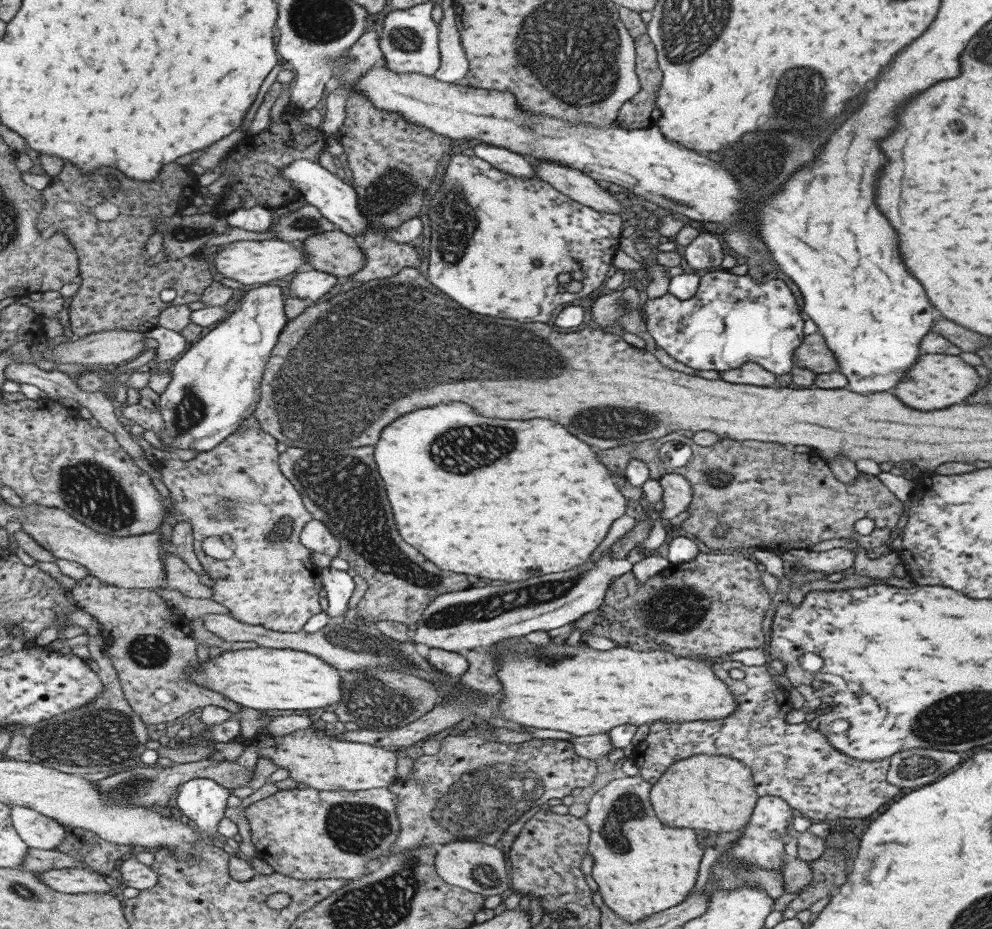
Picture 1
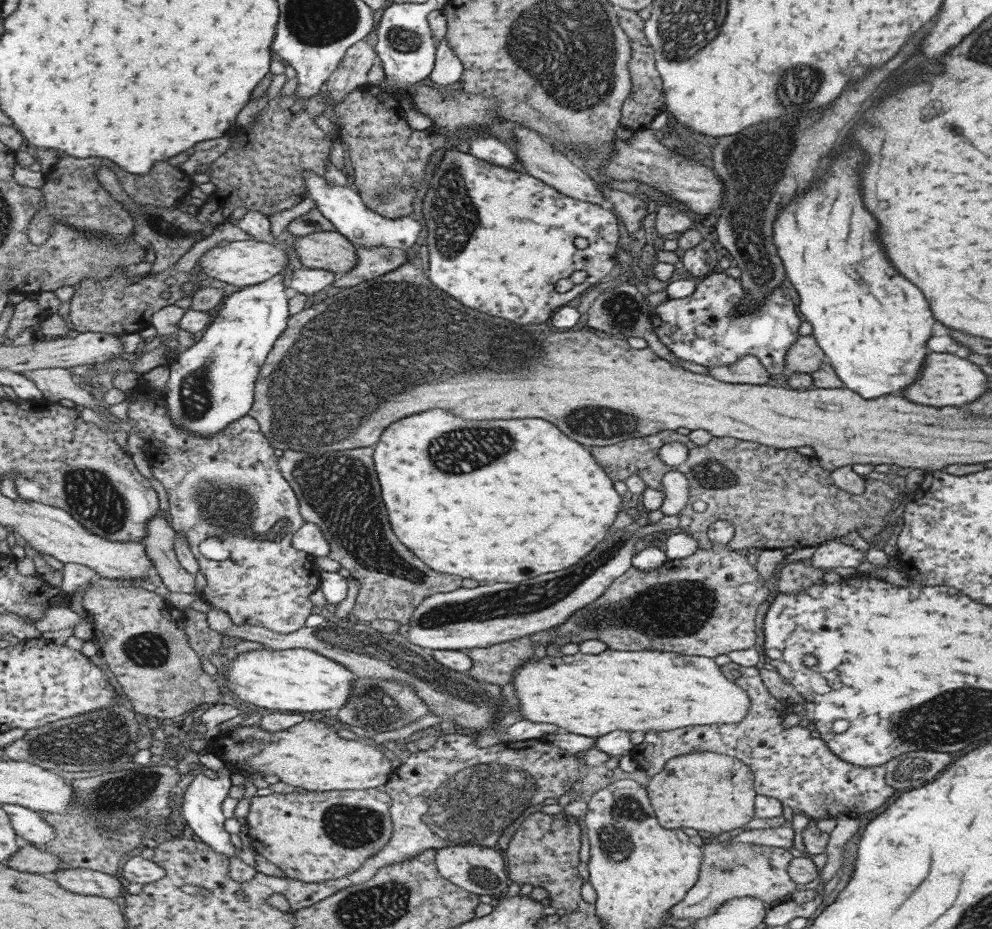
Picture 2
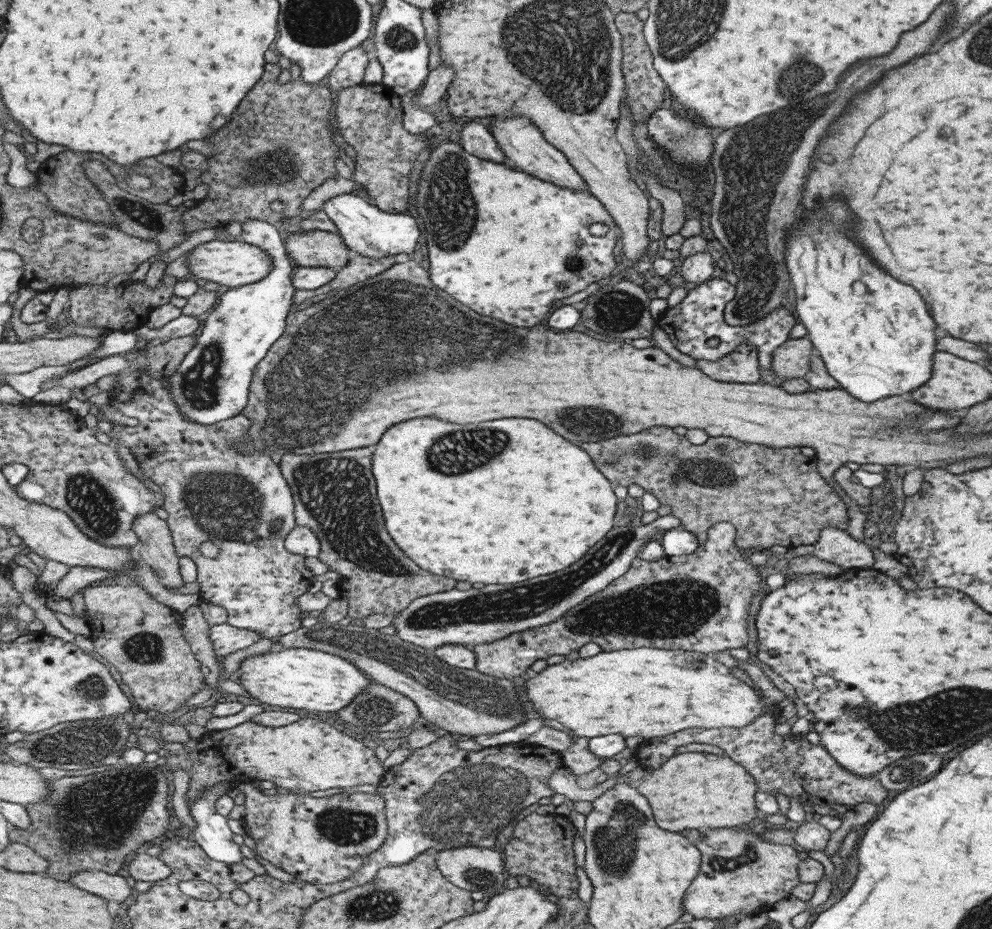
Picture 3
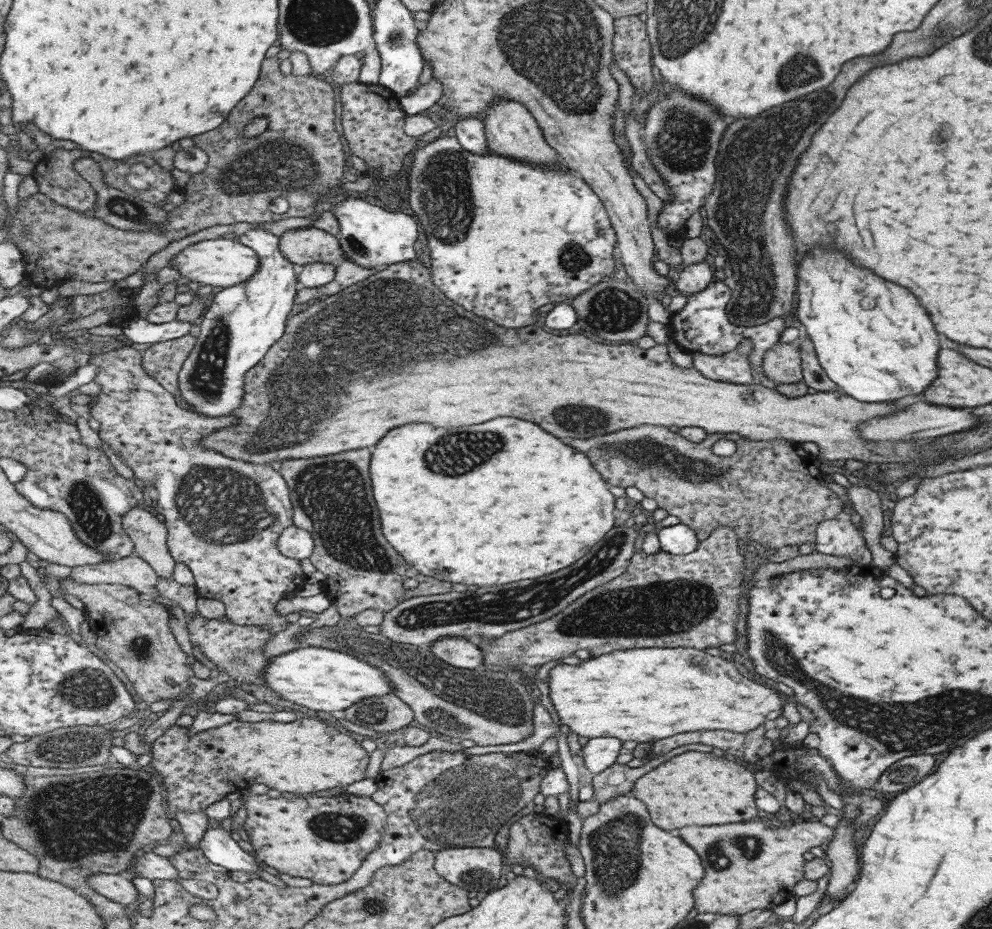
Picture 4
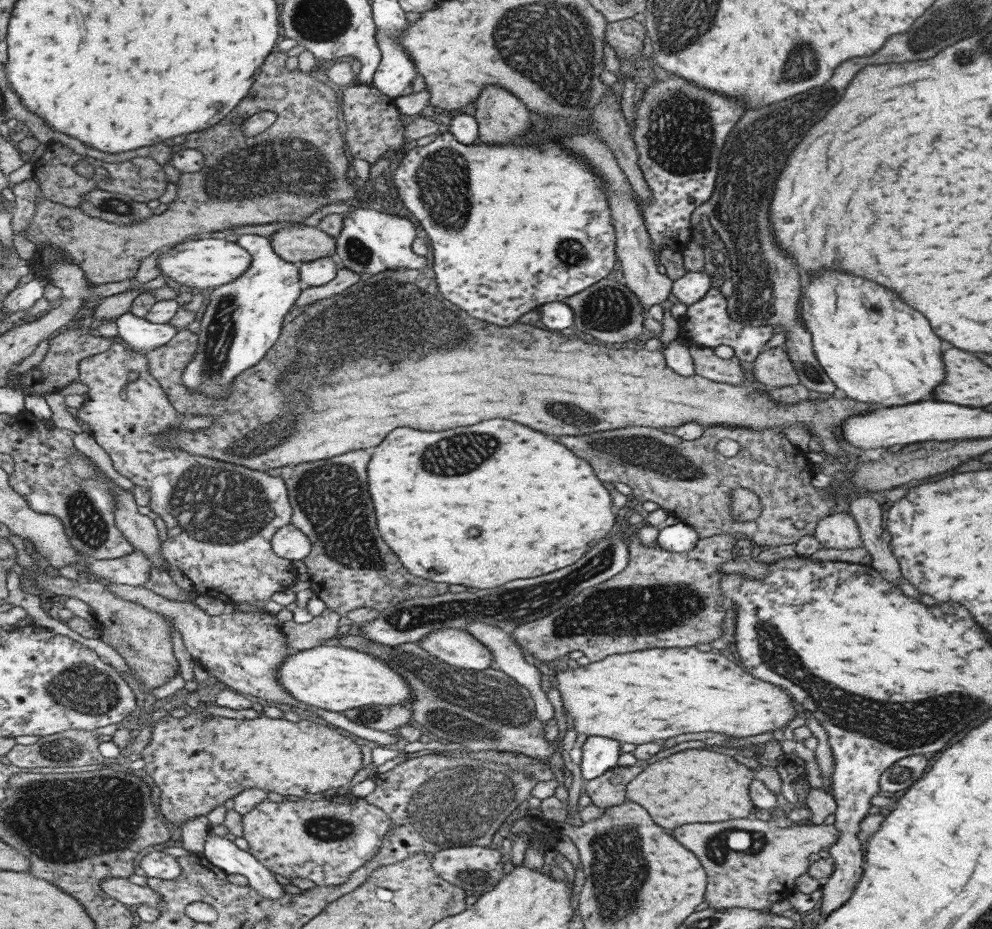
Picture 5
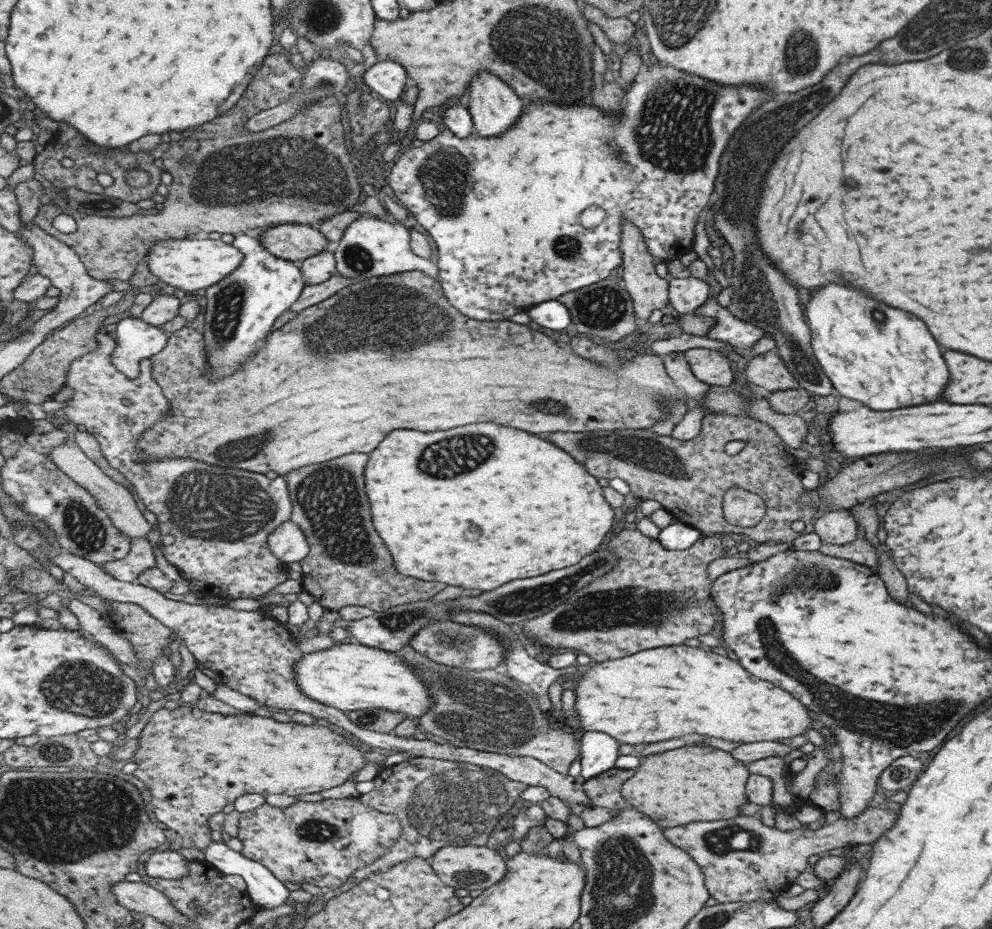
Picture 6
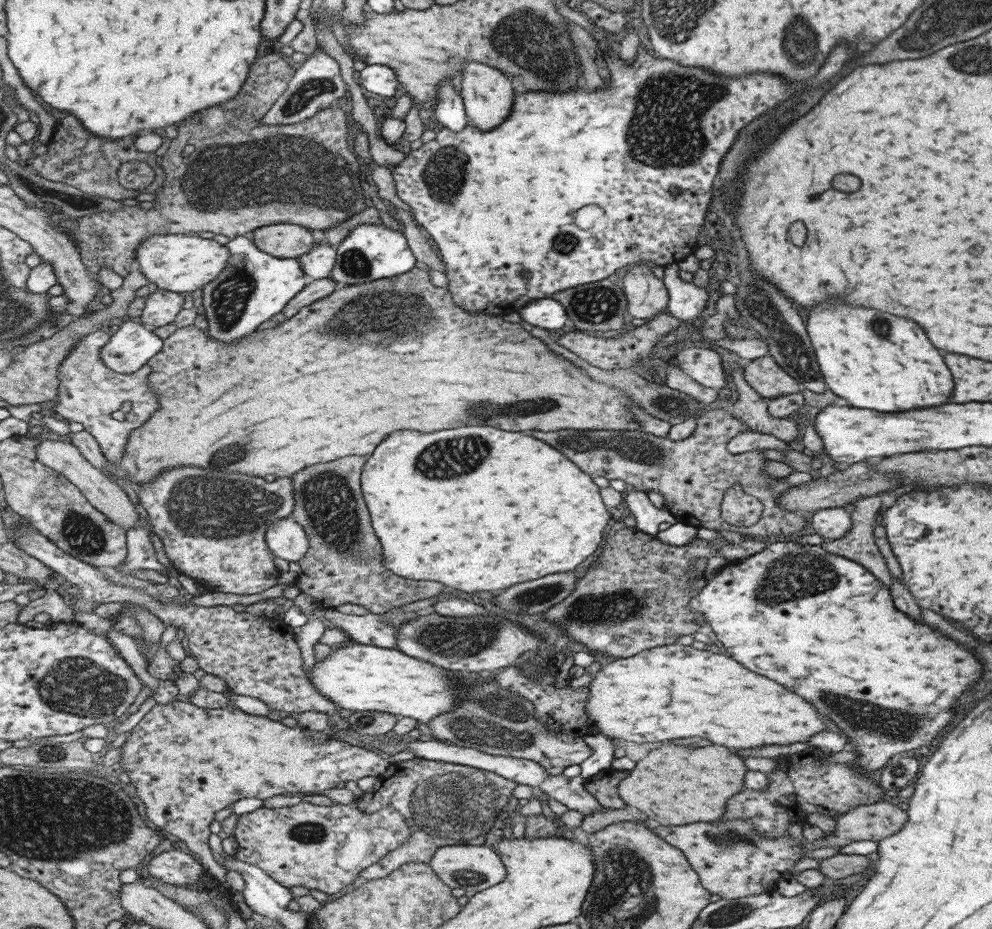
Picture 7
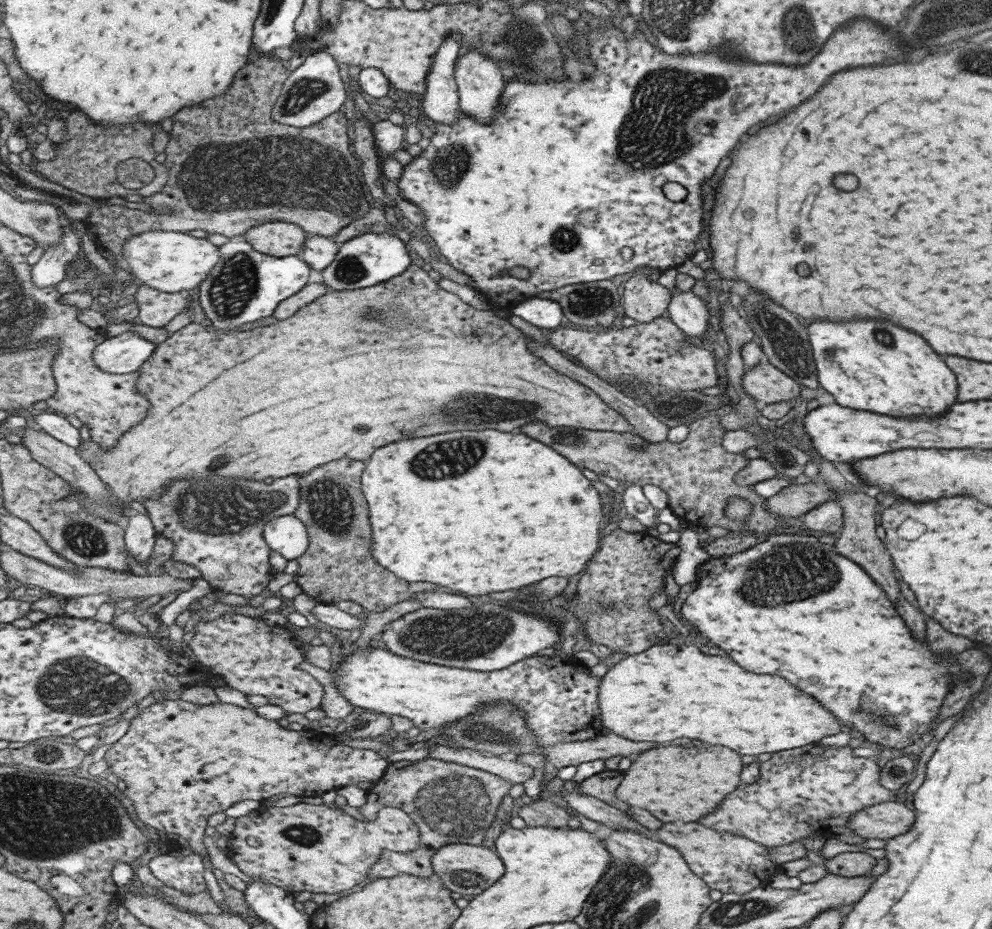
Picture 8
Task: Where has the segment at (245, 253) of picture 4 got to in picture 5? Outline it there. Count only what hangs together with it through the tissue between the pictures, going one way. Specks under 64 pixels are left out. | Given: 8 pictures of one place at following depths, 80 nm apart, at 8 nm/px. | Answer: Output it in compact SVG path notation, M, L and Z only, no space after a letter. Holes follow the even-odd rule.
M191 239L174 245L173 248L162 250L158 259L158 267L165 278L180 283L183 288L191 287L200 291L217 289L233 280L237 280L253 266L253 257L247 249L236 242L225 239Z

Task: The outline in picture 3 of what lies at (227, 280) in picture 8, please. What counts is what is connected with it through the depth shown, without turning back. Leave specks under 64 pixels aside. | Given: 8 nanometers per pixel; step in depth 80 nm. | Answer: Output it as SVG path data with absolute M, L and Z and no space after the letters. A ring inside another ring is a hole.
M250 220L241 224L240 239L255 244L273 259L271 274L255 284L222 294L204 323L196 345L172 376L169 390L181 412L192 421L212 425L241 415L249 403L254 372L272 346L285 335L295 306L293 266L287 258L285 236L274 223Z

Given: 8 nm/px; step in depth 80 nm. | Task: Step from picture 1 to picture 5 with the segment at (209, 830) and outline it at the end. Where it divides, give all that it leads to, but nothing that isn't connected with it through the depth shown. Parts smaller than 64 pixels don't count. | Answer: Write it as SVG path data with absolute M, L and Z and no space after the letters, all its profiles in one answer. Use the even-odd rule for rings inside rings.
M209 835L206 839L206 847L201 852L209 861L212 862L219 870L227 874L240 874L248 879L250 884L263 898L281 898L286 895L283 886L277 882L275 874L269 868L266 868L262 862L253 856L249 851L243 851L237 848L233 841L225 837L217 837L216 835Z

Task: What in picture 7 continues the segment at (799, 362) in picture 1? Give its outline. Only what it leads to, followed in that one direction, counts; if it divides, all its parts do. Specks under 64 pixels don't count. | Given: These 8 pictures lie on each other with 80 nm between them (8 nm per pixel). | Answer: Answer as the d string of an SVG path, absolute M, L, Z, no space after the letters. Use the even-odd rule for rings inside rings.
M767 354L742 364L745 383L768 400L801 391L801 386Z

